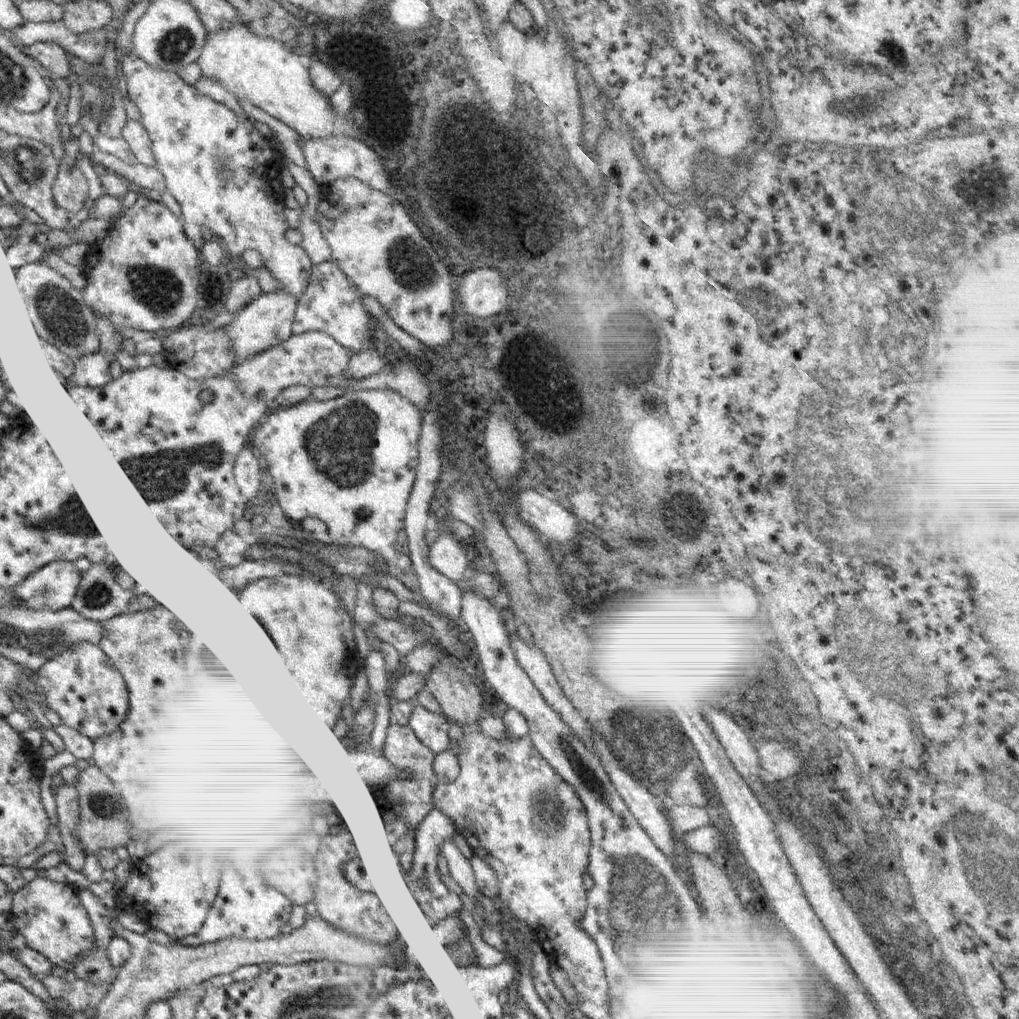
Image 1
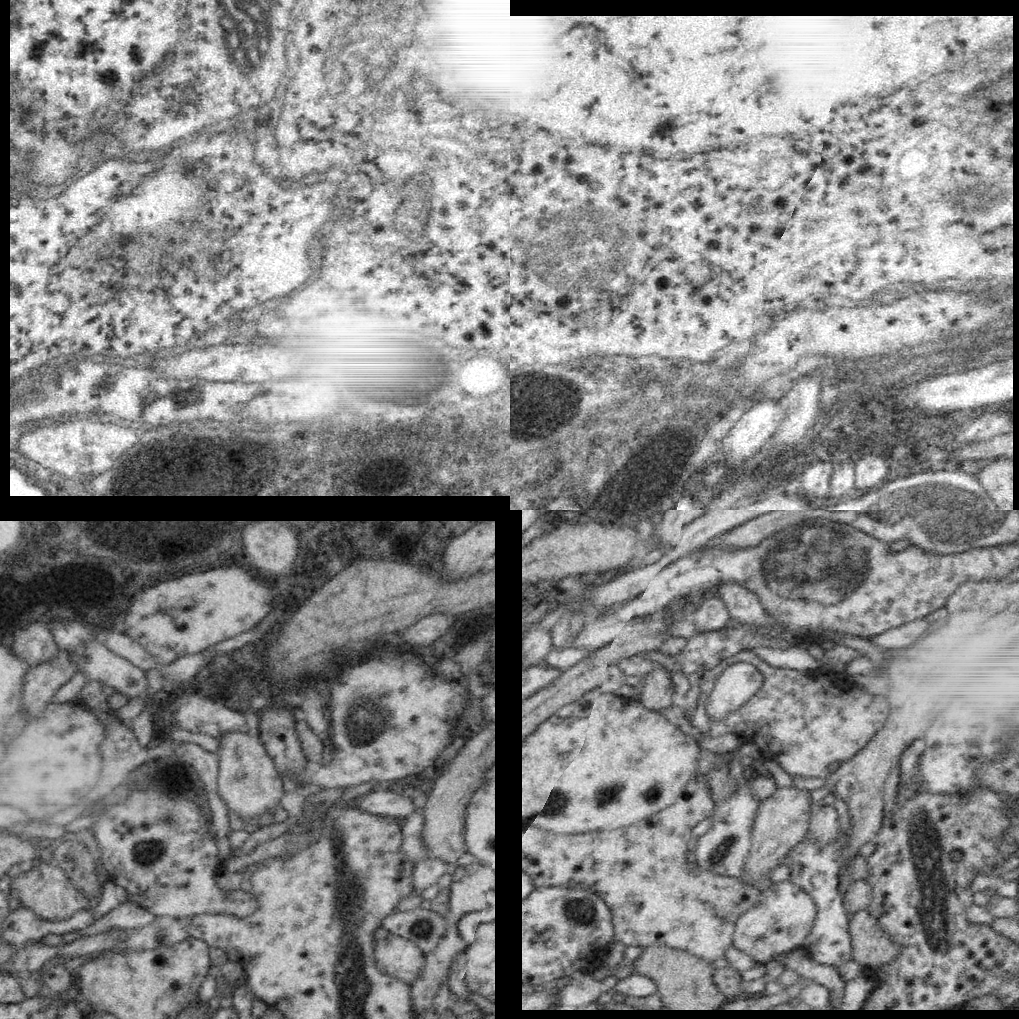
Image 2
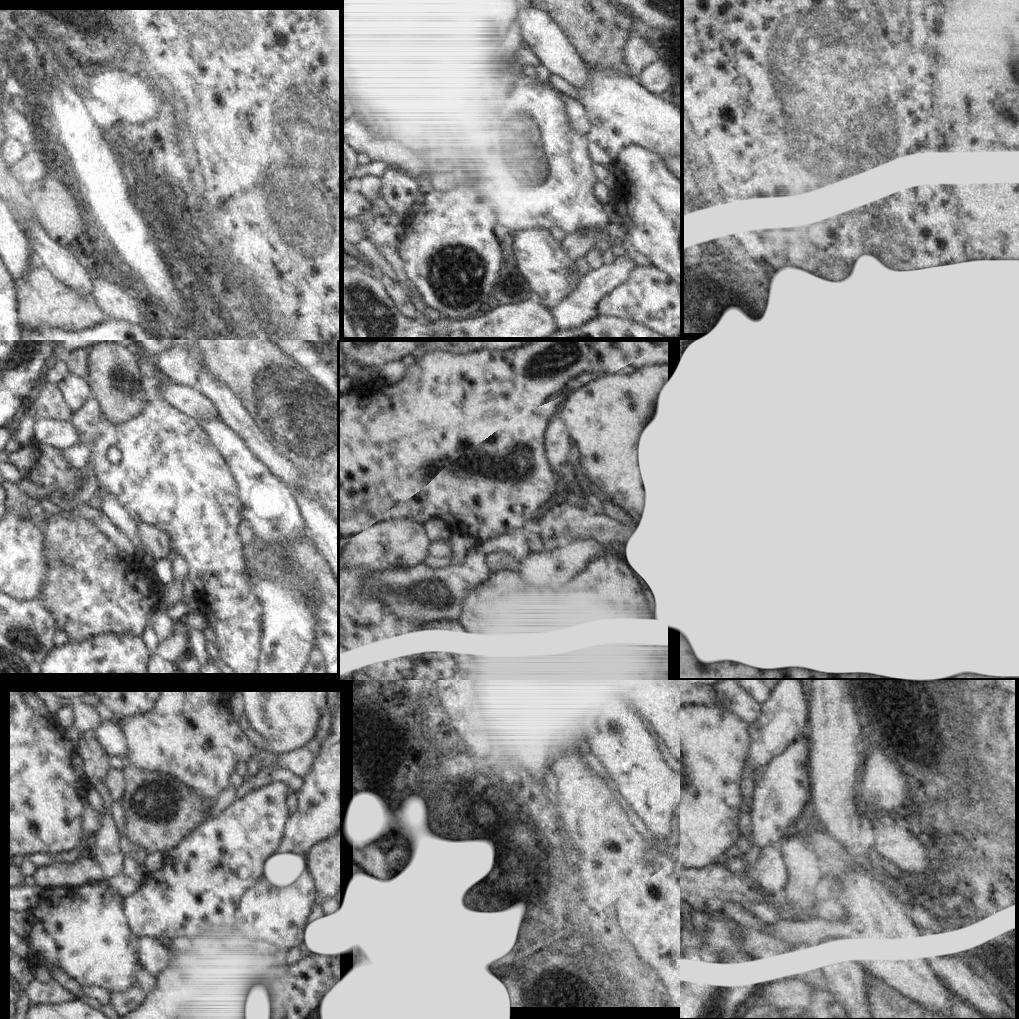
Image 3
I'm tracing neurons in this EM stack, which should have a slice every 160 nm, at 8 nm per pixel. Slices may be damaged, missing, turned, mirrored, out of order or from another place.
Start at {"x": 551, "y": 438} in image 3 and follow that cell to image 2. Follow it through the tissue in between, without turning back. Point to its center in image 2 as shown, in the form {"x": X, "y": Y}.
{"x": 383, "y": 803}

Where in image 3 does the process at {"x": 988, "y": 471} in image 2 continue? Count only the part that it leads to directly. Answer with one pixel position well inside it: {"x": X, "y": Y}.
{"x": 42, "y": 301}

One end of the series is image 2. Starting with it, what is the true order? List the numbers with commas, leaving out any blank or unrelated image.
2, 1, 3

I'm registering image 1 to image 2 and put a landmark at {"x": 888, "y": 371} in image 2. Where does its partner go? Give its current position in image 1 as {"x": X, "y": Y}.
{"x": 786, "y": 831}

